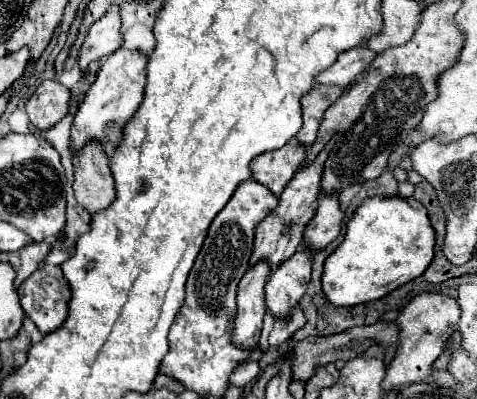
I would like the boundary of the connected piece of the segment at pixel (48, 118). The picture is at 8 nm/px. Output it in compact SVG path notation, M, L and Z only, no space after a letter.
M44 81L38 85L36 93L26 103L26 113L36 129L50 129L60 119L68 115L70 107L70 89L58 81Z

